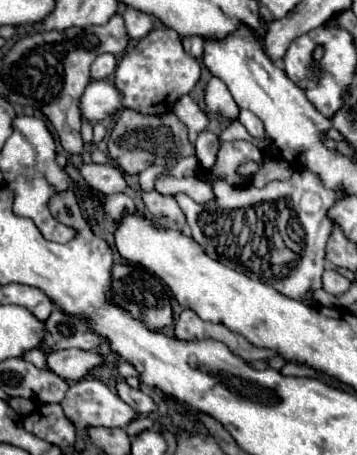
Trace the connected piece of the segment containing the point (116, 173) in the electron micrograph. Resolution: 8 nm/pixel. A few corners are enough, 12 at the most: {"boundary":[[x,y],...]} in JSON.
{"boundary":[[86,162],[80,174],[104,194],[124,192],[122,170]]}

